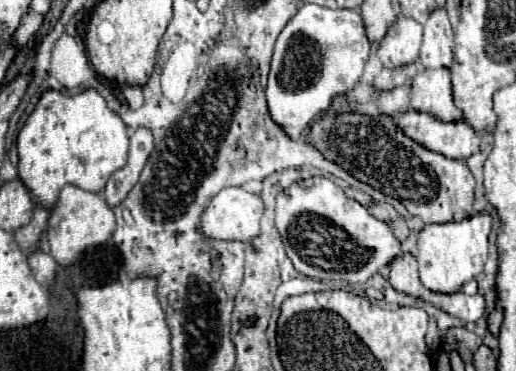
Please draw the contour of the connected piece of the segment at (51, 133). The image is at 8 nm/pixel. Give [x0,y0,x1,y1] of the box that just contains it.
[17,88,129,208]

